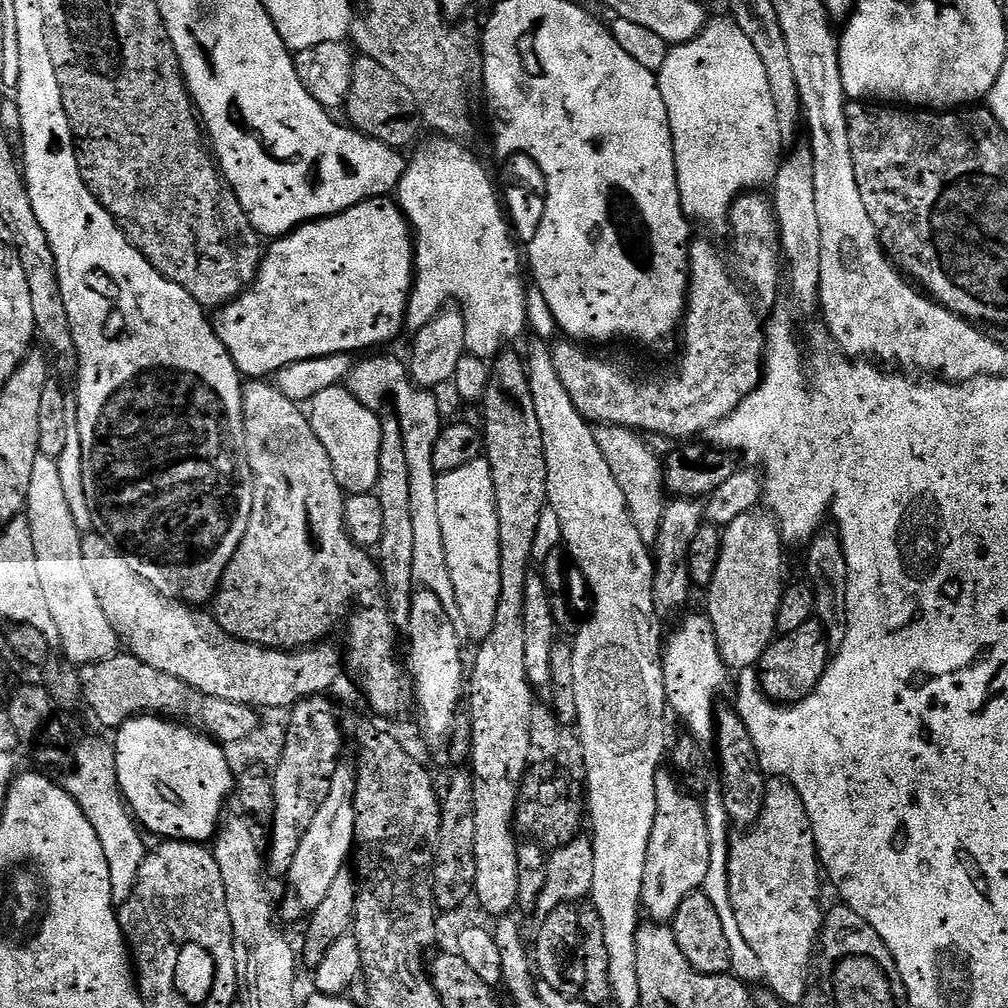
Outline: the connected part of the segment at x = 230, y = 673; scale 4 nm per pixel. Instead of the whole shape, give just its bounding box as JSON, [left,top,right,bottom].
[80,530,342,710]

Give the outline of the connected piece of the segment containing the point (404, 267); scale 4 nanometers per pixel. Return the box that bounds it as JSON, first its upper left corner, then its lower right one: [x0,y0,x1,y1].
[210,198,416,381]

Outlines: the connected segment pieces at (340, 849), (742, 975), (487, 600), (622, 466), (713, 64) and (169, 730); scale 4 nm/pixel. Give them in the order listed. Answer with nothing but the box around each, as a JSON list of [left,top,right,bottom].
[[282,762,356,920],[702,783,764,986],[437,459,502,642],[595,426,666,545],[659,14,782,224],[114,714,234,844]]

